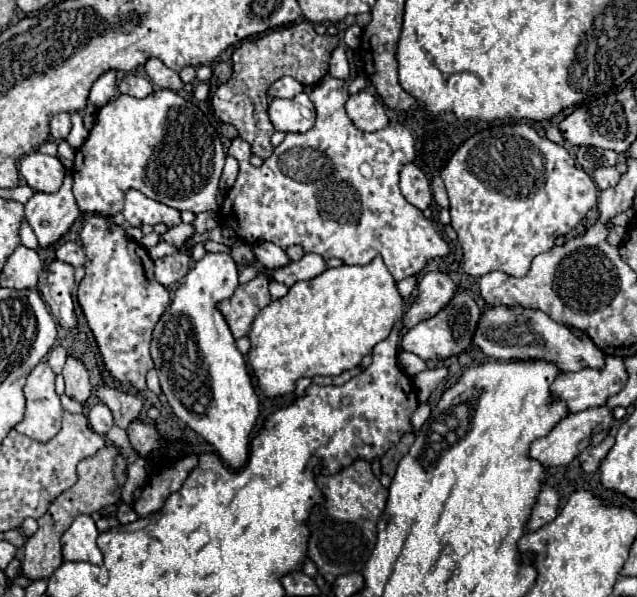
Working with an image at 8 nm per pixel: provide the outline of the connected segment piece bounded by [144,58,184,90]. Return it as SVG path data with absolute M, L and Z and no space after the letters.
M150 58L144 68L146 68L146 74L150 76L150 80L152 80L152 84L156 88L180 90L184 86L182 80L180 80L180 76L174 70L170 70L164 62L160 62L158 58Z

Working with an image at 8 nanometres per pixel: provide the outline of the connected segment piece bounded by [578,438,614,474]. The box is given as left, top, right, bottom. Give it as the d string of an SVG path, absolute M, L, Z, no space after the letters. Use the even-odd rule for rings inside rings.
M606 438L602 444L598 444L598 446L588 446L584 452L580 452L580 454L578 454L578 462L580 462L582 470L584 470L586 474L594 474L594 472L598 470L598 466L600 466L602 458L604 458L604 456L608 454L608 450L612 448L612 444L614 444L614 438Z

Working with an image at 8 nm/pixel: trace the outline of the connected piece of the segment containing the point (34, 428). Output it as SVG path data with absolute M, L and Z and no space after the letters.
M40 362L26 380L26 416L16 430L36 442L48 442L60 432L62 406L54 392L54 372L46 362Z

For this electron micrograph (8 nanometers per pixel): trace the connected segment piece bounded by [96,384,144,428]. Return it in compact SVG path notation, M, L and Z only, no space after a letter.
M98 384L96 396L102 404L106 404L112 410L116 426L122 426L122 428L128 428L128 424L140 414L144 406L144 400L138 398L136 394L122 392L120 388L114 388L108 384Z

